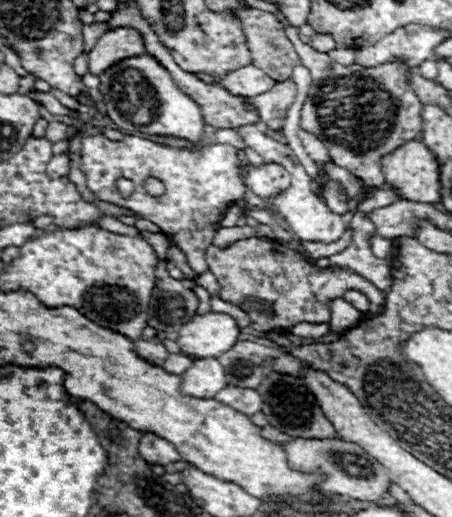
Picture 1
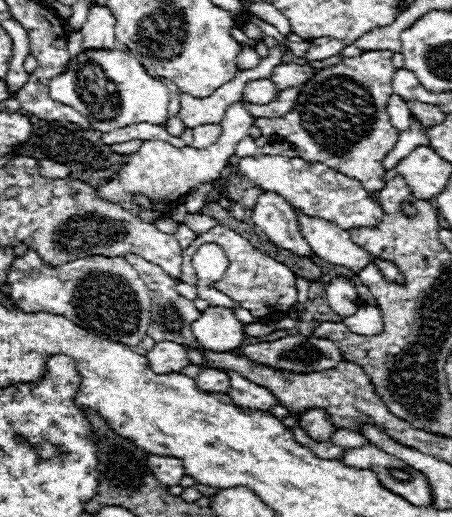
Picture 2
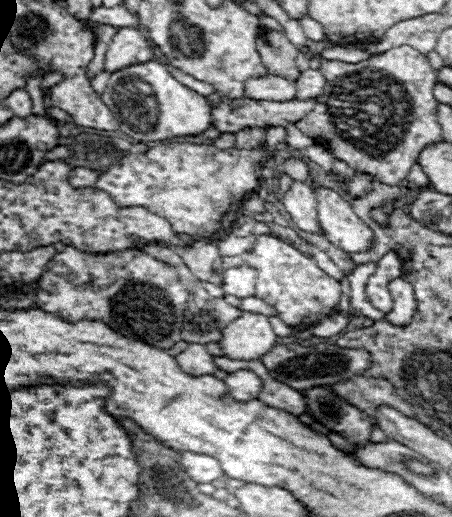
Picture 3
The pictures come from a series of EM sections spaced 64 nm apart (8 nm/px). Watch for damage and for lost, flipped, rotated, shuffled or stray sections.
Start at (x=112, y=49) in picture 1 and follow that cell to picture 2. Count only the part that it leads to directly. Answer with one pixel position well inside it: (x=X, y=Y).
(x=99, y=32)

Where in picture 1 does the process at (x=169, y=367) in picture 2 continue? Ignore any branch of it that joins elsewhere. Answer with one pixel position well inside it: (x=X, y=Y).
(x=151, y=351)

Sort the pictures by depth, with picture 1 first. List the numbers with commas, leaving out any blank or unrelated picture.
1, 3, 2

